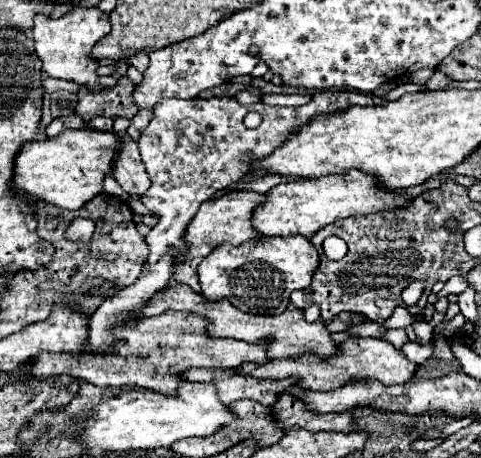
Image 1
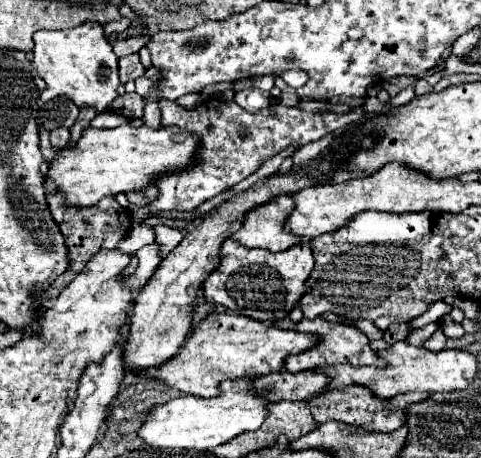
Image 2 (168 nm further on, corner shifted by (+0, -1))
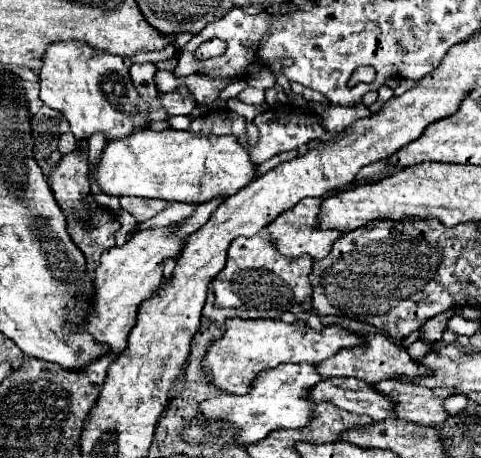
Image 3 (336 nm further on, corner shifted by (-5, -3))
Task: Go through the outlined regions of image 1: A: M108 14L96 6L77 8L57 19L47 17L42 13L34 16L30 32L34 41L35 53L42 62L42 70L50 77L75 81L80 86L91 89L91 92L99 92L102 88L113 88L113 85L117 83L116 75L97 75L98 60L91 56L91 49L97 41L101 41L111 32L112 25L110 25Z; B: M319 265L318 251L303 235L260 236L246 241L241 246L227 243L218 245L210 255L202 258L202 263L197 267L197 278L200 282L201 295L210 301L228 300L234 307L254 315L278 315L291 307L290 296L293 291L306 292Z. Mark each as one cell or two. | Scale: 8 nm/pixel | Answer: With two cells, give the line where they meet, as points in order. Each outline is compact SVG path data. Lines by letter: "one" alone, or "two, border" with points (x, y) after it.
A: one
B: one

